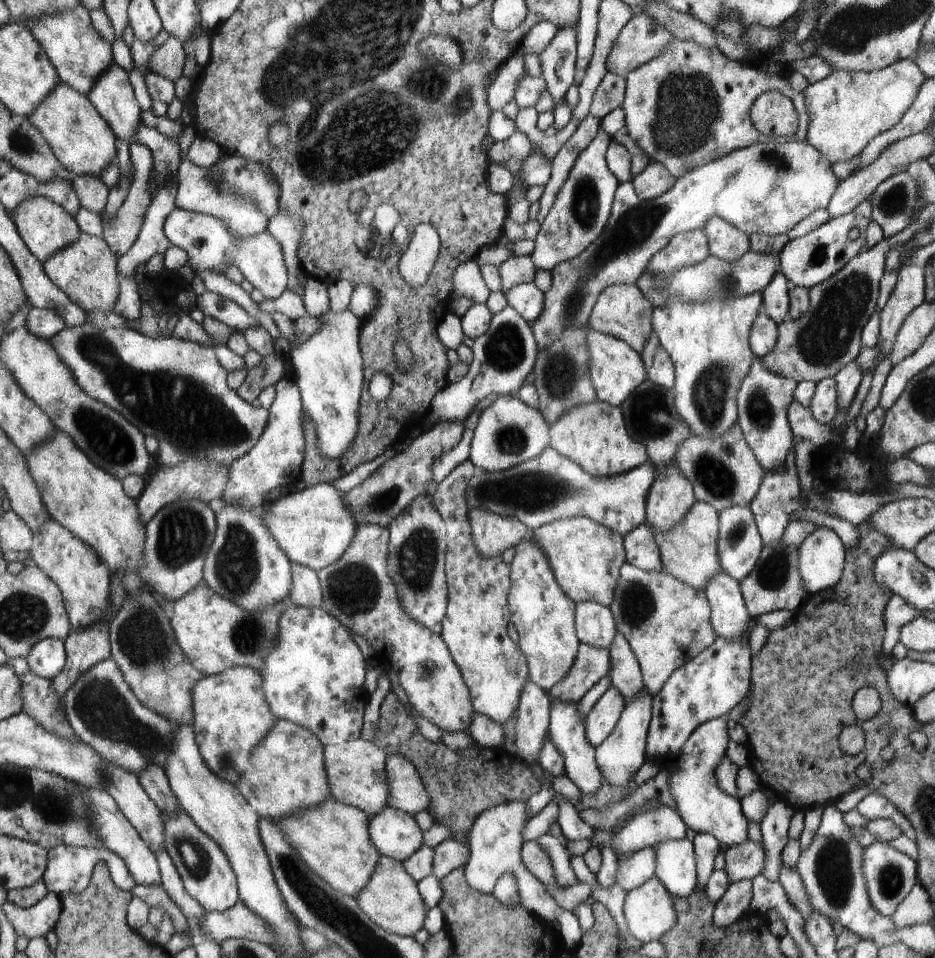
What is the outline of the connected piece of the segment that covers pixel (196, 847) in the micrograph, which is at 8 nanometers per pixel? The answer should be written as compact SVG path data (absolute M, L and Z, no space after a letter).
M160 814L164 820L164 849L182 879L186 892L208 911L222 912L236 906L240 901L235 872L222 849L204 834L186 814Z

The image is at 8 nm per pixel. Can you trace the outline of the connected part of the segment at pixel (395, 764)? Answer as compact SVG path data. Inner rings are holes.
M386 755L385 768L388 805L411 815L431 810L432 798L410 760L400 755Z

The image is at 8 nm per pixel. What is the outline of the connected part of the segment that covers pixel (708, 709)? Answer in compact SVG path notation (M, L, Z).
M746 632L742 638L734 638L734 640L726 640L726 642L724 642L724 638L717 638L716 642L700 652L696 658L672 672L664 687L651 701L651 722L648 742L646 742L646 752L644 752L646 763L652 763L654 758L658 758L658 756L671 758L684 746L684 742L688 740L696 728L700 727L700 724L725 716L742 698L749 696L752 660L748 638L749 632Z

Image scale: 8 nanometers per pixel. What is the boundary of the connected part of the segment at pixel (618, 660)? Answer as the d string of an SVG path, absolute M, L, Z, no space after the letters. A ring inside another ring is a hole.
M620 632L614 636L608 652L611 687L616 688L622 694L625 704L628 704L645 689L636 656Z

